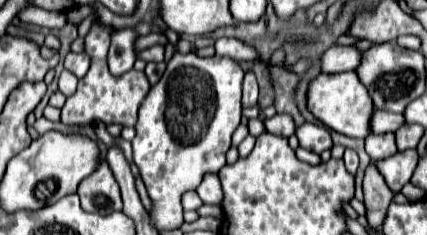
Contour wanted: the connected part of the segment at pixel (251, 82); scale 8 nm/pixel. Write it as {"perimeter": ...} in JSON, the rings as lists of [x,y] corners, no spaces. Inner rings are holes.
{"perimeter":[[[248,71],[244,75],[244,97],[242,97],[242,105],[244,107],[252,107],[258,99],[258,83],[256,83],[256,75],[252,71]]]}

